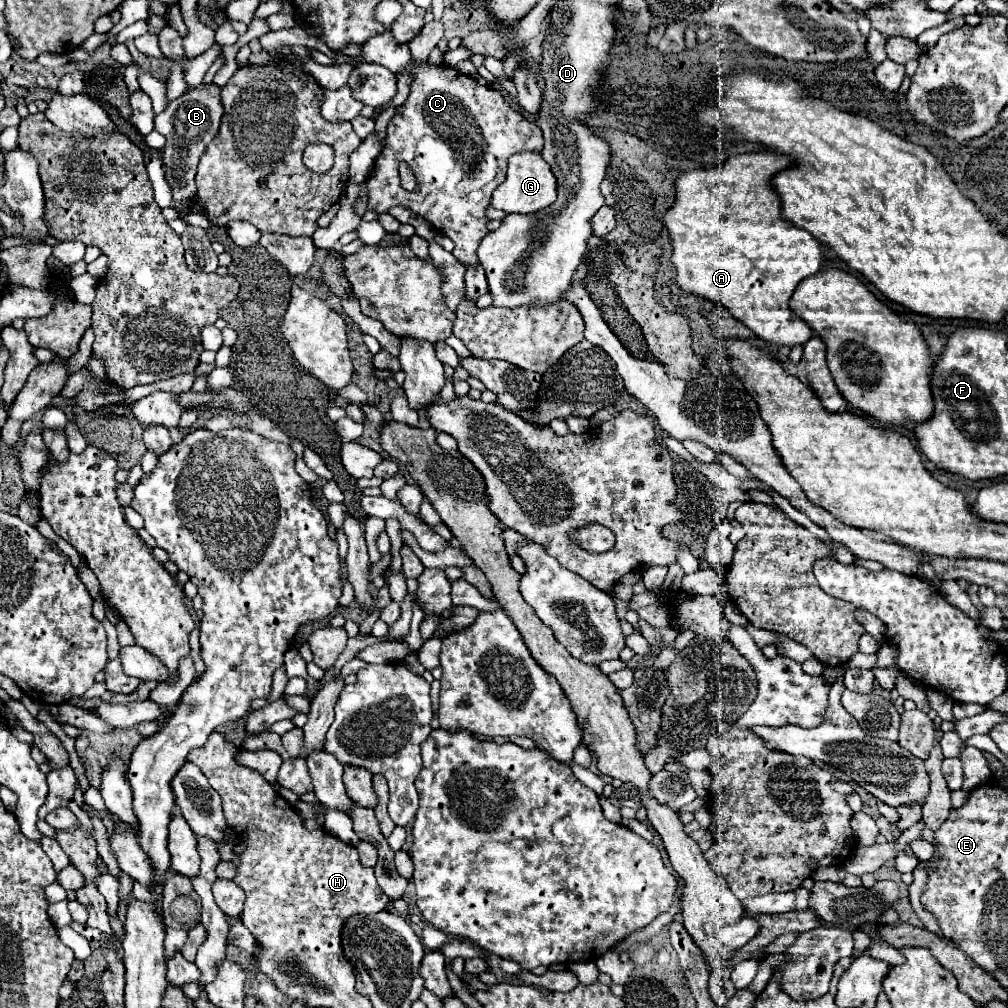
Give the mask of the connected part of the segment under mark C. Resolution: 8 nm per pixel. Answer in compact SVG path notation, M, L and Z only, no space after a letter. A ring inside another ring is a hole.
M412 60L406 70L414 72L412 92L408 100L404 102L402 110L390 120L388 130L386 130L386 146L374 164L370 178L366 180L368 210L382 214L394 206L408 208L416 216L426 218L426 222L436 232L446 234L456 244L452 254L460 258L462 264L478 266L480 264L478 254L476 254L478 244L486 234L490 234L488 230L490 218L486 216L486 208L490 204L490 198L496 186L504 182L506 162L512 154L522 152L522 150L540 152L544 148L542 130L534 122L526 120L522 114L518 114L500 90L478 84L470 76L458 76L454 68L428 66L426 62L416 64ZM402 162L406 162L416 176L418 186L414 192L404 190L400 184L398 166Z

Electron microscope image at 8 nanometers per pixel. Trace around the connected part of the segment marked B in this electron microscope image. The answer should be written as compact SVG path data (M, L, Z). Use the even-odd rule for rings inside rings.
M200 84L196 88L190 88L180 98L168 102L166 110L156 116L156 130L166 136L168 146L162 148L162 162L164 162L164 176L172 186L174 194L174 208L180 212L188 212L190 200L196 196L196 166L200 156L204 154L204 148L216 138L220 130L220 120L224 114L224 106L220 100L220 86L212 84Z

